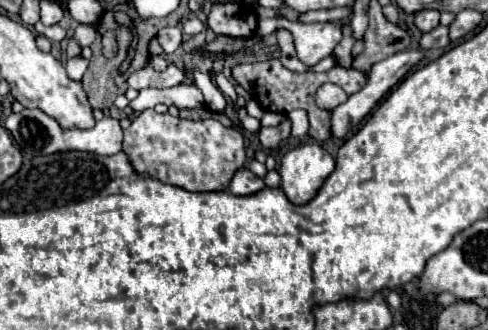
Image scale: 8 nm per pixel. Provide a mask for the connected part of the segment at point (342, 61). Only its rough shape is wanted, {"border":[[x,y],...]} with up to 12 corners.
{"border":[[342,26],[342,40],[336,46],[340,66],[352,66],[354,38],[350,26]]}

